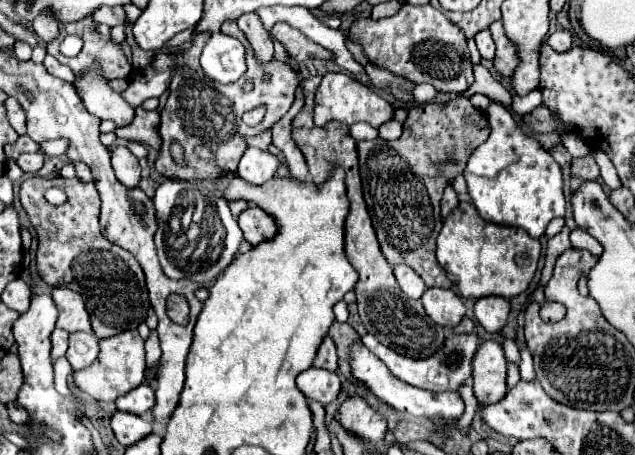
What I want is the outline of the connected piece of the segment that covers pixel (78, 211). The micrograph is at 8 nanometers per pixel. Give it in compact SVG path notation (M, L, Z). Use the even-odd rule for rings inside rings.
M28 177L20 187L20 201L38 233L38 275L50 287L68 287L82 295L98 339L118 335L126 329L136 329L146 321L150 301L142 267L126 249L112 245L100 235L100 197L96 195L96 185L92 181L80 183L76 177ZM52 185L66 191L68 201L64 205L54 207L46 203L44 191Z

